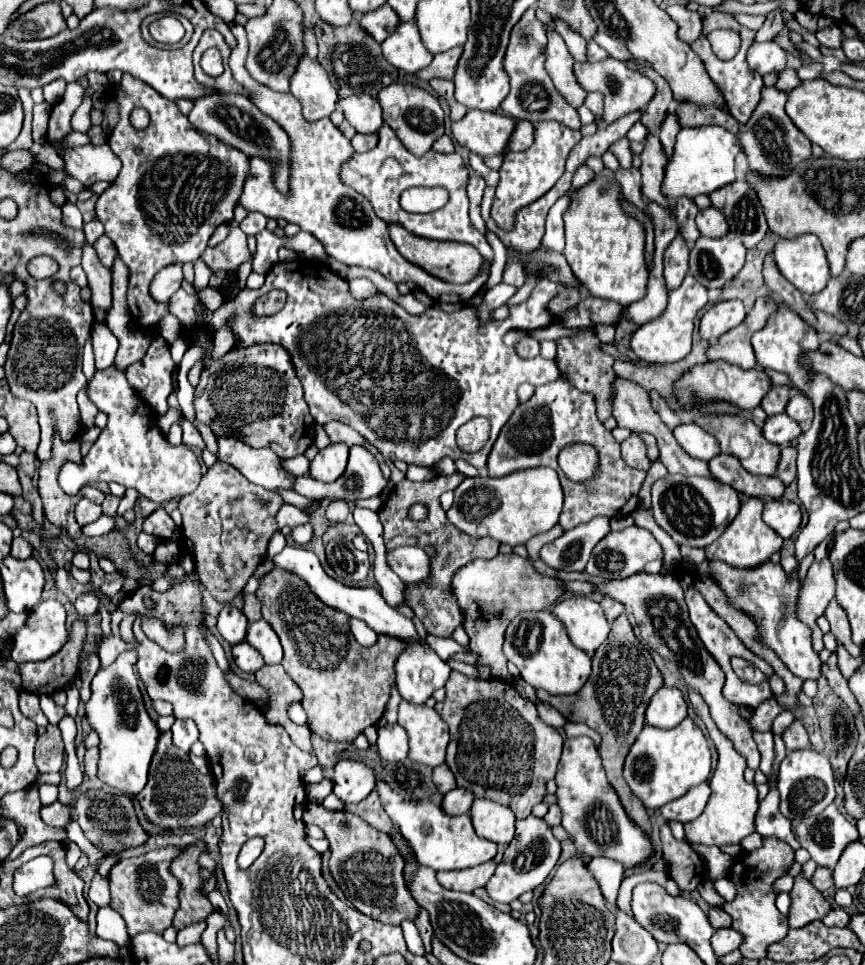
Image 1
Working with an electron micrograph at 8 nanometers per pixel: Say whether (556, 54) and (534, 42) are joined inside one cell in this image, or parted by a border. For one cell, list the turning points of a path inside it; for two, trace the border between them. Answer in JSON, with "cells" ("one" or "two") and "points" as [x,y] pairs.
{"cells":"two","points":[[548,30],[545,68],[555,88],[573,108],[577,109]]}

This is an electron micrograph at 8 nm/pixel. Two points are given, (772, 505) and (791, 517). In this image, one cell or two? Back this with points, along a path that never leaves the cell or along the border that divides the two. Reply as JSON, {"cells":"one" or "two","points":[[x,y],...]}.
{"cells":"one","points":[[780,521]]}

